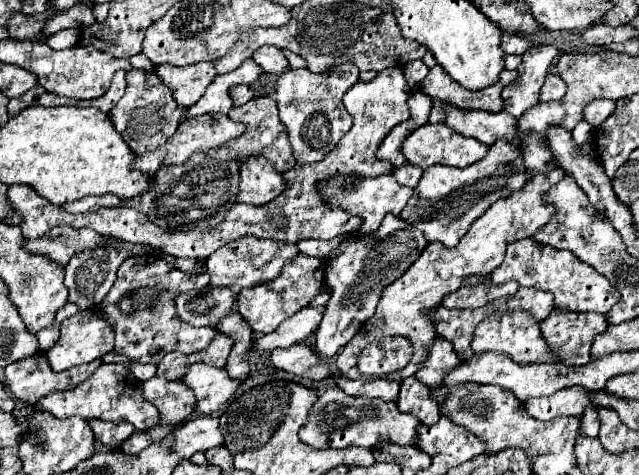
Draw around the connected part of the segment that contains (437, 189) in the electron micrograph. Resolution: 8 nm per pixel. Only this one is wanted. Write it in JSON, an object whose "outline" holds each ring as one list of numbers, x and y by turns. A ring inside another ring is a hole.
{"outline":[[496,141,488,153,468,165,466,169,454,167,430,167,424,171,420,183,414,189,414,195,402,209,400,217,406,223,418,227,428,241,440,241,446,247,456,247,466,235,468,227,484,215,484,211,498,199,508,197,512,191,524,187,526,173,522,167,520,149,506,141]]}

